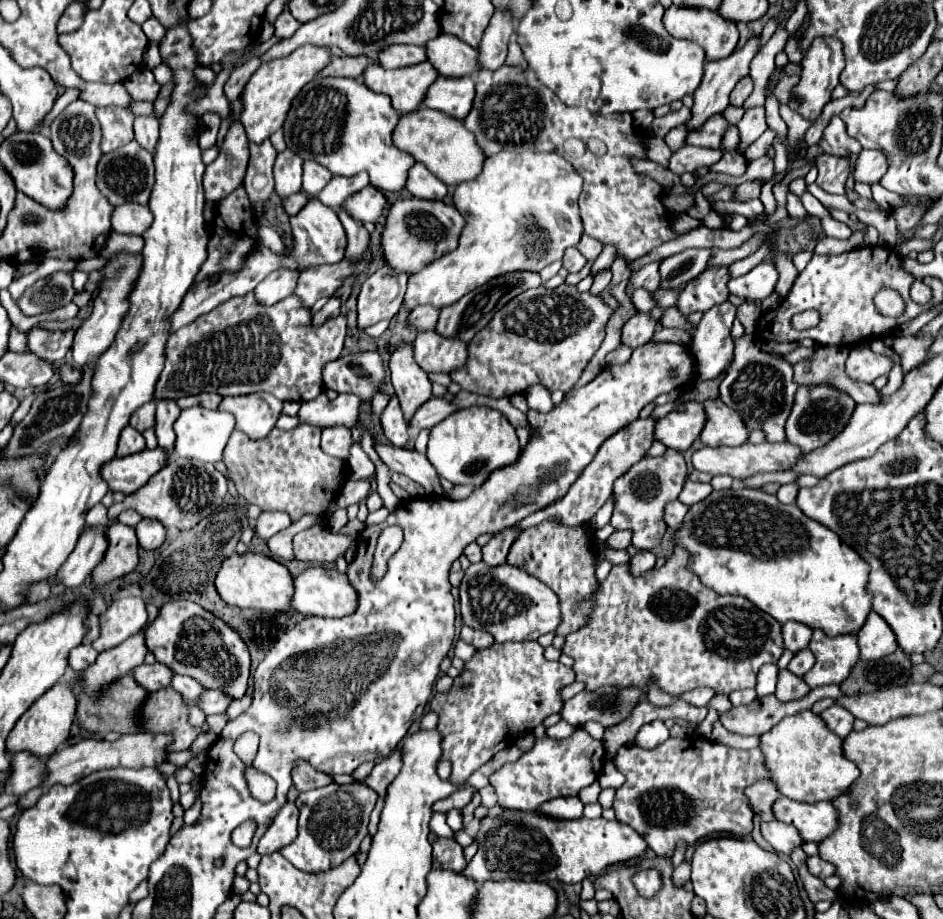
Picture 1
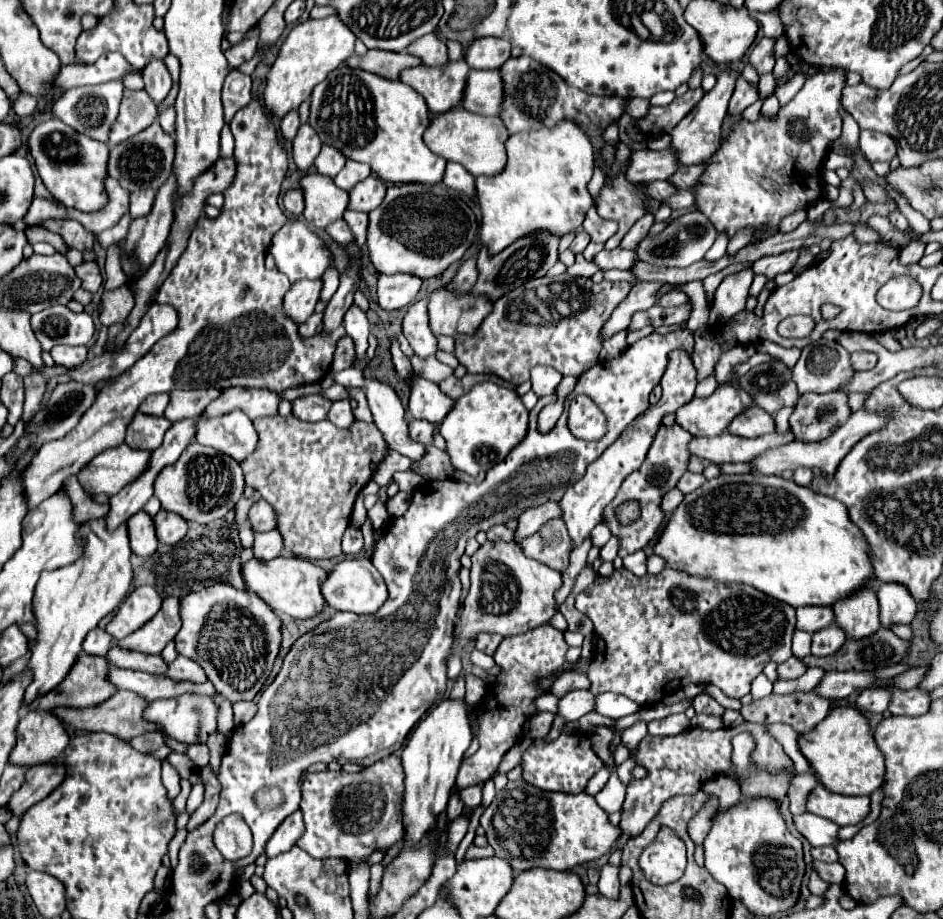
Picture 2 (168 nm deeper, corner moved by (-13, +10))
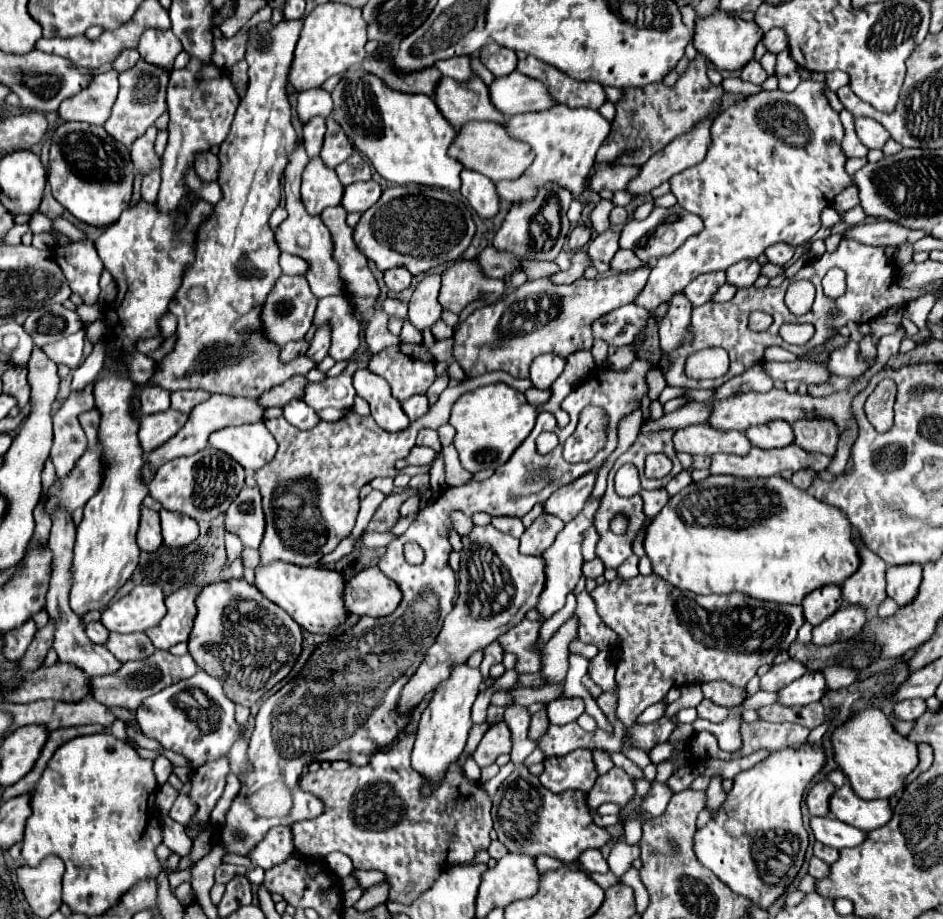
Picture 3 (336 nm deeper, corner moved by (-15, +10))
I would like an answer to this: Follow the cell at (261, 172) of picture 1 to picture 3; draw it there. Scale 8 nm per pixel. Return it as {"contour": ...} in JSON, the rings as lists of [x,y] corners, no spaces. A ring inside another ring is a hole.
{"contour":[[[313,87],[299,95],[297,113],[303,123],[307,123],[311,117],[317,117],[317,115],[327,117],[331,111],[333,111],[333,99],[331,99],[331,93],[325,91],[323,87]]]}

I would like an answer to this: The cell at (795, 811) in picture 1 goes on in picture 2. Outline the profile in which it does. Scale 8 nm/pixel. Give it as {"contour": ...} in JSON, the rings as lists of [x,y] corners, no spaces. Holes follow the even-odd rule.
{"contour":[[[817,785],[805,803],[807,811],[819,817],[825,817],[839,827],[843,825],[857,825],[869,813],[869,797],[845,797],[825,791]]]}

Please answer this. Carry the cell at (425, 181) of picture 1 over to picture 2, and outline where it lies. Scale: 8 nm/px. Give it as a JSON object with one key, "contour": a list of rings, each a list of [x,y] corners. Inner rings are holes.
{"contour":[[[449,161],[447,167],[445,167],[445,175],[443,175],[443,185],[459,191],[459,193],[465,193],[465,195],[475,195],[475,177],[471,173],[467,173],[459,163],[453,163]]]}

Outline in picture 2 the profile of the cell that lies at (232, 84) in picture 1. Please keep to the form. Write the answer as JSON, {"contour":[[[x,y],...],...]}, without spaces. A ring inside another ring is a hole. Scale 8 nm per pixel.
{"contour":[[[251,29],[251,31],[247,33],[247,37],[249,37],[249,39],[245,39],[243,43],[233,45],[229,51],[225,51],[225,57],[227,57],[231,69],[235,69],[235,67],[243,65],[245,61],[253,59],[253,55],[255,55],[255,51],[257,51],[257,41],[259,41],[259,39],[257,39],[257,37],[259,37],[259,29]]]}

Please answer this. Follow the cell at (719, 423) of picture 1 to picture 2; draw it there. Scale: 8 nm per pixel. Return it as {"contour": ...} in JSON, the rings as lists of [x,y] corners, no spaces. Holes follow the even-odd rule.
{"contour":[[[753,405],[735,417],[731,421],[731,425],[727,427],[727,431],[733,435],[739,435],[739,437],[759,437],[765,433],[773,433],[775,421],[761,407]]]}

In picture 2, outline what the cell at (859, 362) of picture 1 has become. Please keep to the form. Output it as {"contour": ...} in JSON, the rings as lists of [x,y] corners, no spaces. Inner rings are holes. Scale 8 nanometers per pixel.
{"contour":[[[855,351],[855,353],[851,353],[851,361],[857,371],[869,371],[875,367],[875,353]]]}

